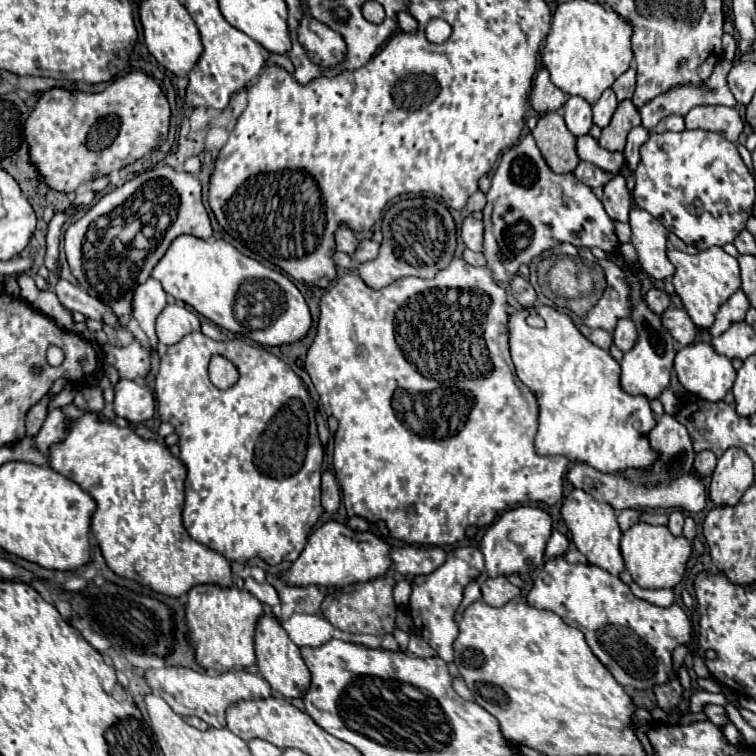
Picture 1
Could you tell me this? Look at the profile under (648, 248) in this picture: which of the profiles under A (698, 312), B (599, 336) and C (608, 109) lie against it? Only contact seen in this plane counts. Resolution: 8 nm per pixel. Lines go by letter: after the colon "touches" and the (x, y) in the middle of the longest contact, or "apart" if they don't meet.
A: touches (671, 262)
B: apart
C: apart

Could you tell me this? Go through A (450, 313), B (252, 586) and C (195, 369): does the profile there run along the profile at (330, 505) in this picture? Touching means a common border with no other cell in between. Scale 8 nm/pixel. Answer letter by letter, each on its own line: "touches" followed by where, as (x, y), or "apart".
A: touches (338, 486)
B: apart
C: touches (320, 490)

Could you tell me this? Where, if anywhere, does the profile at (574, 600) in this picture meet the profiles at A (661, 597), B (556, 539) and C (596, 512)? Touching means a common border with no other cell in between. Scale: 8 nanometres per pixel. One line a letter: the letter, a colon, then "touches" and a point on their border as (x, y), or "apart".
A: touches (648, 601)
B: touches (553, 557)
C: touches (602, 569)

